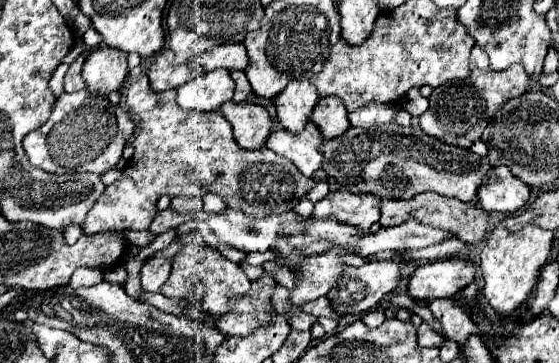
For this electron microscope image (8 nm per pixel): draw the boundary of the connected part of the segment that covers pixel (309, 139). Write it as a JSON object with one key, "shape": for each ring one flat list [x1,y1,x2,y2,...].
{"shape":[[308,122,304,126,304,130,298,134,286,132,282,128,272,130,268,140,266,140,266,148,274,150,280,156,286,156,288,160,292,160,304,176,312,176,312,172,322,168,324,158,318,150,322,140,324,138,320,136,318,128,312,122]]}

